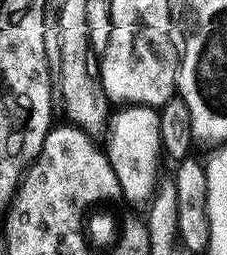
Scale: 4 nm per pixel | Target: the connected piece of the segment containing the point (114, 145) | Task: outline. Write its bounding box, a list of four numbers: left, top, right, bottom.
[107,104,163,205]

